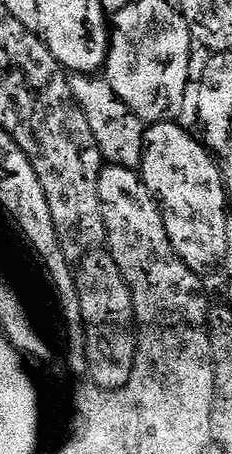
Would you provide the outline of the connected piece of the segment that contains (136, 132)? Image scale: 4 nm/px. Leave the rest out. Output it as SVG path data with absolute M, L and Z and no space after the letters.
M73 70L68 73L68 77L71 94L83 110L83 118L87 118L87 126L91 126L91 134L95 134L95 142L101 151L102 161L140 169L141 147L146 125L121 101L115 90L111 90L104 75Z

